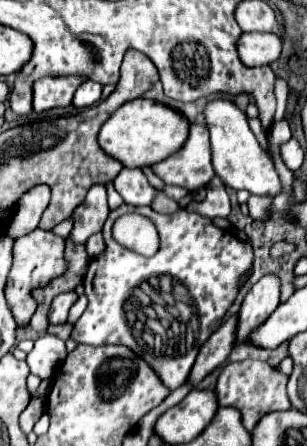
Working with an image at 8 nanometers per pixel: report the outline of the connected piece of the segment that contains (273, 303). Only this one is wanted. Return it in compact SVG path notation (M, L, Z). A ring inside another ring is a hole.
M265 275L245 295L243 305L237 313L237 331L235 331L237 345L247 343L251 333L263 321L269 319L269 315L277 309L277 305L279 305L279 277Z

